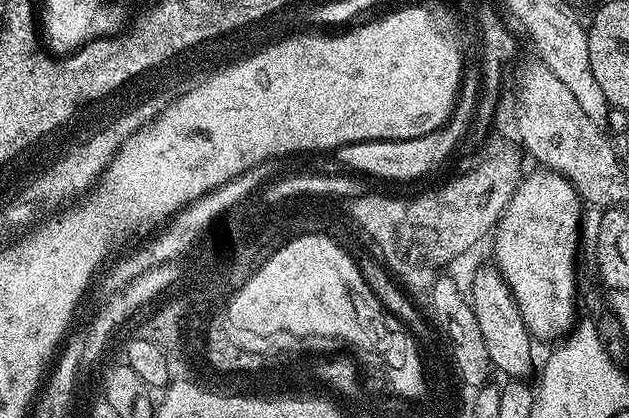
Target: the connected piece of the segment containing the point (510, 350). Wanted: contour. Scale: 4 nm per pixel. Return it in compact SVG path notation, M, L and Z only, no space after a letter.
M488 266L476 270L471 280L471 292L469 288L469 299L471 308L477 314L477 326L481 326L481 335L485 337L485 347L489 349L492 369L499 371L500 368L511 380L530 377L531 367L535 364L531 357L533 337L498 268Z

